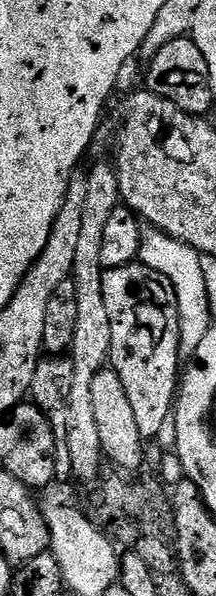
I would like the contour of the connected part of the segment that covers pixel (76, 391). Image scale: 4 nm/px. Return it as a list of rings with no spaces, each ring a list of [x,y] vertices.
[[[111,161],[100,162],[86,174],[86,204],[82,207],[82,224],[78,236],[78,248],[74,251],[74,268],[71,280],[78,300],[78,321],[74,327],[74,340],[70,357],[74,364],[74,385],[68,389],[66,412],[66,448],[70,448],[72,478],[80,482],[92,482],[106,466],[102,452],[102,440],[98,440],[98,424],[94,421],[94,404],[90,397],[90,384],[94,376],[109,365],[112,352],[110,340],[110,316],[106,312],[106,296],[102,296],[104,265],[102,264],[102,235],[110,221],[110,212],[121,205],[120,185],[115,165]]]

